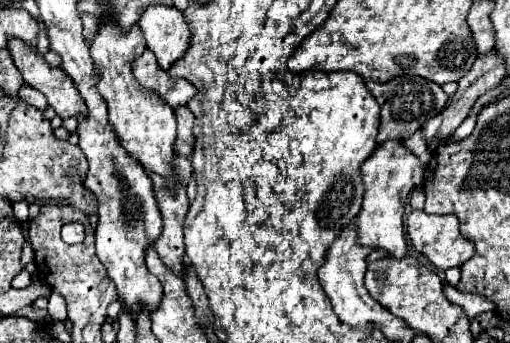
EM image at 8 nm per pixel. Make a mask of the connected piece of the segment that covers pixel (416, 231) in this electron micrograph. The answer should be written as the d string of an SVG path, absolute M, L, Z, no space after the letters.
M411 211L407 217L407 235L413 247L443 271L449 267L459 267L473 257L473 245L461 237L455 215L429 215L425 211Z

